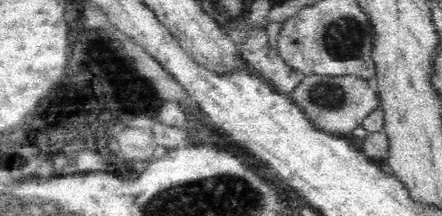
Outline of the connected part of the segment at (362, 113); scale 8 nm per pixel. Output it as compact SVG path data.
M305 75L289 97L318 129L340 136L348 135L362 125L364 118L380 105L374 82L350 75Z

